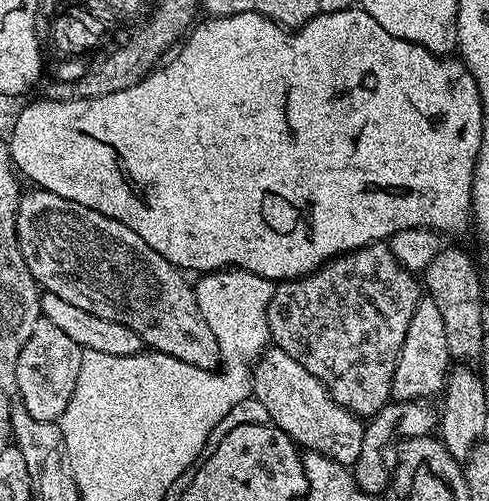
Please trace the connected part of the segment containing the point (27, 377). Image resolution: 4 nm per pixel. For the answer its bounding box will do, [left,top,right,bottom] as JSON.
[16,320,83,422]

